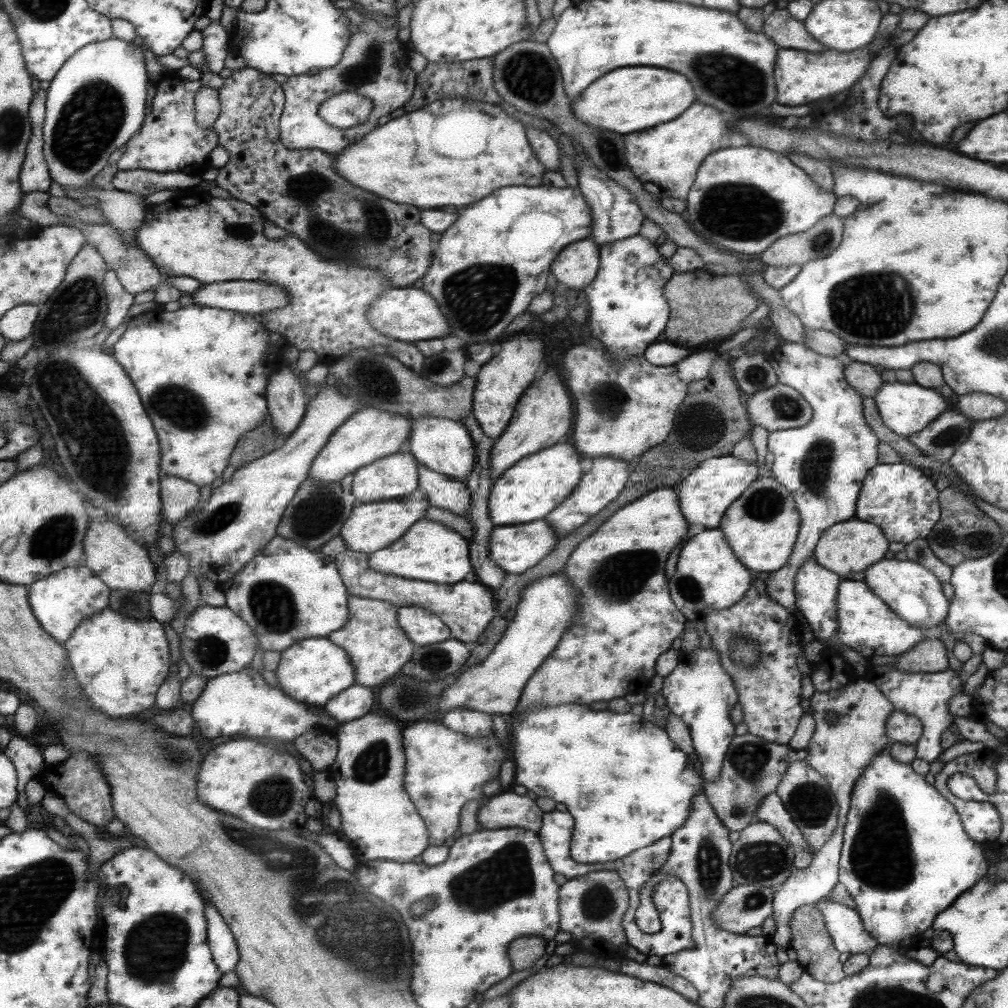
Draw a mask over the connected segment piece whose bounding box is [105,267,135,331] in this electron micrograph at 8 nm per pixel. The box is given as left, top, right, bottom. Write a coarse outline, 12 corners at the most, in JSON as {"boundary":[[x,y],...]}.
{"boundary":[[118,271],[106,276],[110,314],[106,326],[112,331],[126,323],[134,305]]}

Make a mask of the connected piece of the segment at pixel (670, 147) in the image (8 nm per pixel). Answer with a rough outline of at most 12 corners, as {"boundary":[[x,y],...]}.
{"boundary":[[694,104],[624,136],[643,189],[686,201],[726,122]]}

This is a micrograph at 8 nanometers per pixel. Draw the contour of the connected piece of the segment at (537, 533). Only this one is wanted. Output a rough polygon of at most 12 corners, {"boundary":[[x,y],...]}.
{"boundary":[[545,519],[497,526],[489,544],[507,574],[523,574],[560,538]]}

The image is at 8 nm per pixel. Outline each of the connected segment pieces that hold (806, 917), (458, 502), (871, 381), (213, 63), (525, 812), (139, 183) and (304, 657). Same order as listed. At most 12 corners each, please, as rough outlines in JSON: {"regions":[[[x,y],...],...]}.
{"regions":[[[820,907],[790,919],[791,948],[804,973],[844,979],[840,951]],[[421,465],[430,505],[463,517],[473,508],[464,481]],[[847,362],[846,382],[862,397],[874,398],[884,385],[872,365]],[[221,22],[201,30],[208,71],[224,70],[229,34]],[[504,791],[477,815],[484,829],[537,833],[544,813],[534,800]],[[119,170],[111,187],[148,196],[193,190],[201,177],[183,172]],[[326,638],[282,652],[286,696],[323,707],[354,685],[349,652]]]}

